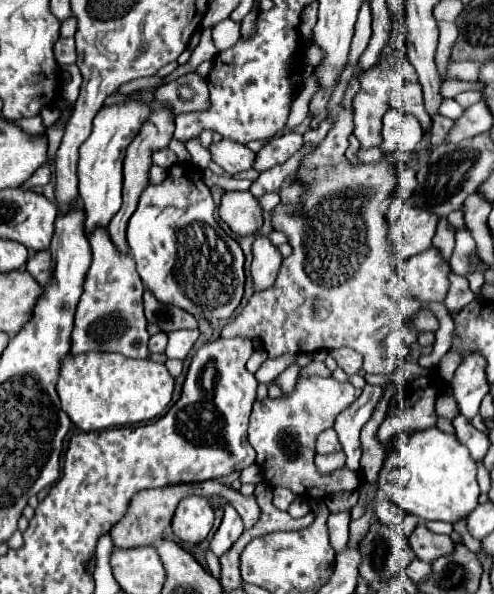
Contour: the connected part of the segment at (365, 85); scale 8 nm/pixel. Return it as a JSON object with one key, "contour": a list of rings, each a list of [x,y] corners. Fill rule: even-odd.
{"contour":[[[386,61],[360,75],[360,91],[354,97],[354,135],[362,149],[380,147],[382,115],[388,109],[390,93],[400,89],[402,77]]]}

